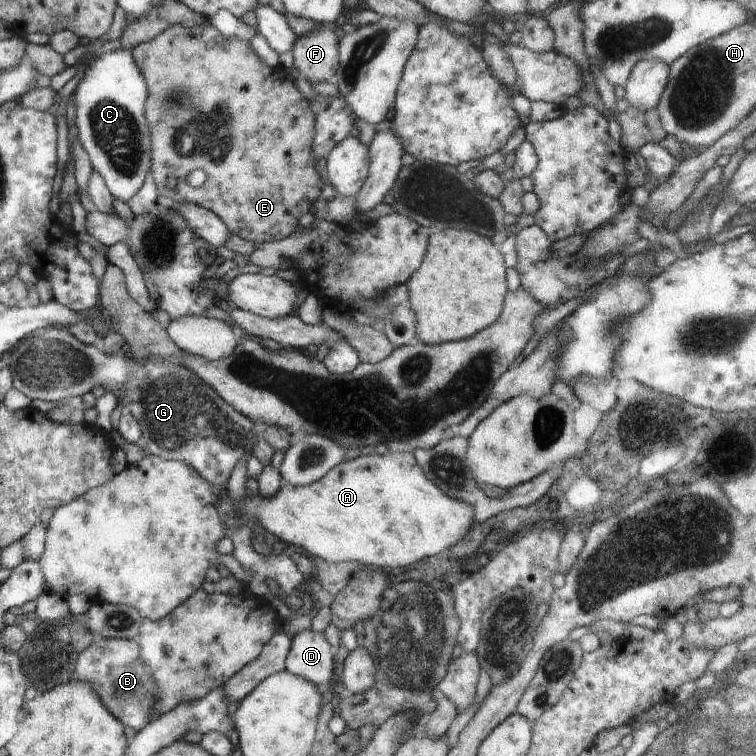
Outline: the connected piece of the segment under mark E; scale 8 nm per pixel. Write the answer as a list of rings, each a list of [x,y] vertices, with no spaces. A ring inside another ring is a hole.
[[[210,23],[192,28],[181,24],[170,25],[152,40],[137,44],[133,48],[133,57],[147,84],[145,117],[151,130],[151,169],[160,200],[167,203],[194,203],[207,208],[226,223],[232,235],[238,235],[242,240],[255,244],[285,239],[298,229],[300,217],[305,212],[311,212],[312,203],[322,196],[325,183],[316,171],[316,160],[311,149],[315,137],[315,114],[309,107],[308,100],[296,88],[293,76],[285,68],[271,67],[260,60],[249,41],[226,38]],[[194,170],[202,170],[206,174],[206,180],[199,188],[186,182],[186,176]]]

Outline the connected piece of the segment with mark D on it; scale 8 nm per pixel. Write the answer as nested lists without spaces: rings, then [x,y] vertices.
[[[305,629],[296,633],[291,640],[291,647],[285,660],[285,670],[309,680],[311,683],[317,684],[320,689],[325,690],[329,688],[330,678],[332,678],[334,654],[335,649],[324,637],[324,632]]]

